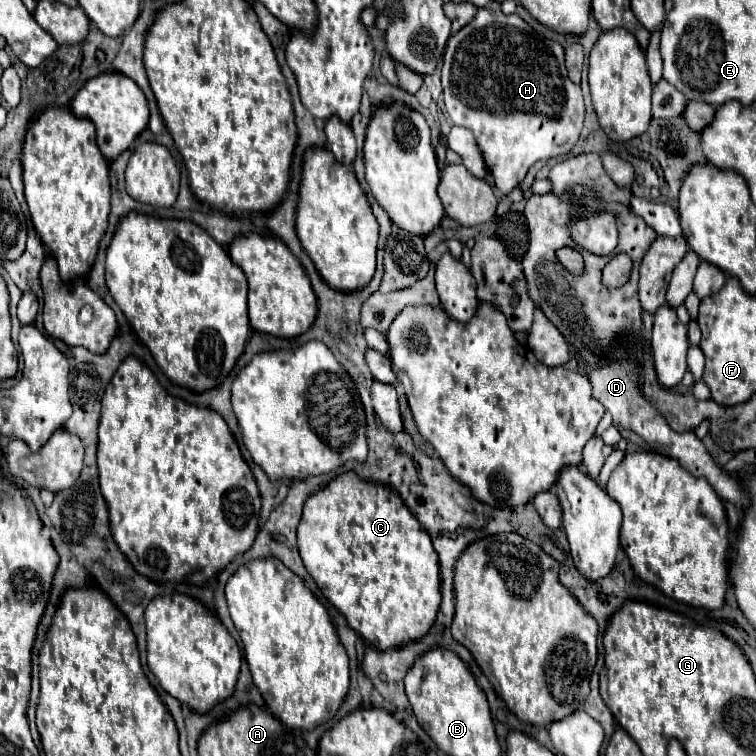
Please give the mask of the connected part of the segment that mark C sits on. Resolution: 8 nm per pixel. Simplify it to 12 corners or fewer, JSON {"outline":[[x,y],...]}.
{"outline":[[397,492],[307,498],[303,564],[373,648],[429,632],[439,558]]}

